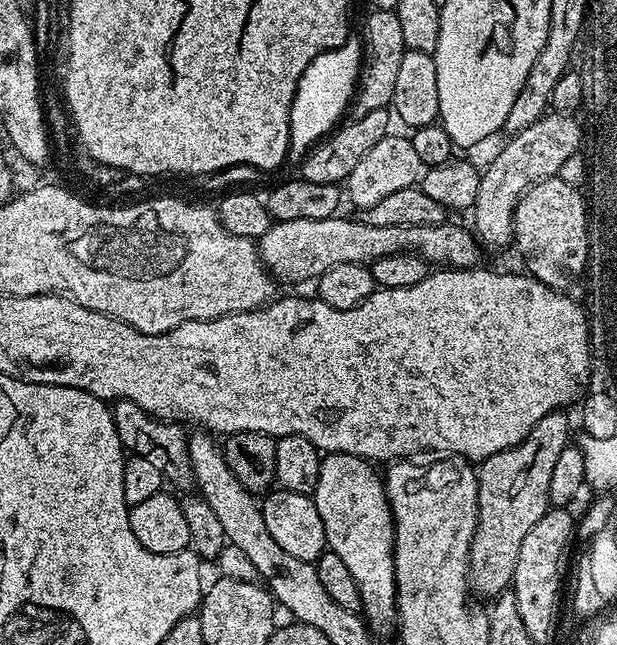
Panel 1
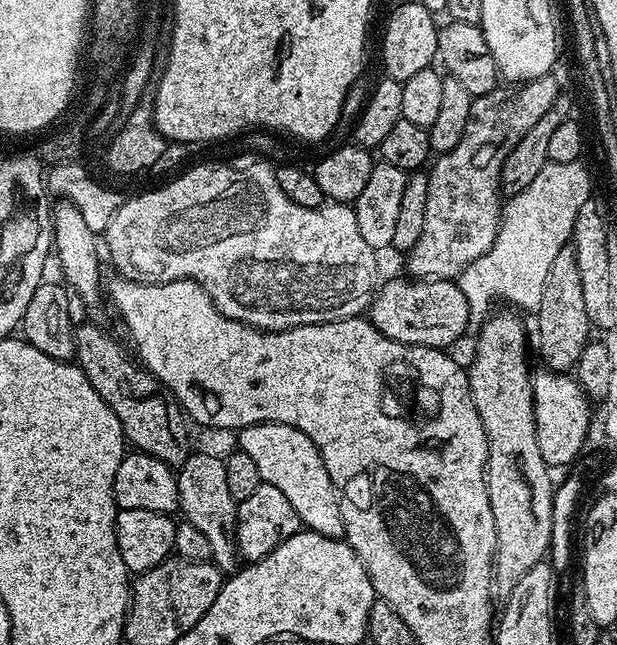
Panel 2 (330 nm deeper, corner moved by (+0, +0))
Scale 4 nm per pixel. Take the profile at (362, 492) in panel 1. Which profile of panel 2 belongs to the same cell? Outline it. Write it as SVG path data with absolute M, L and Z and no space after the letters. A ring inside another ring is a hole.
M261 423L239 429L238 436L240 436L239 451L250 454L254 466L258 466L258 474L263 483L278 486L278 490L286 494L286 499L290 502L290 506L294 506L305 529L335 540L343 537L344 523L340 496L322 462L322 454L318 454L310 437L289 424Z

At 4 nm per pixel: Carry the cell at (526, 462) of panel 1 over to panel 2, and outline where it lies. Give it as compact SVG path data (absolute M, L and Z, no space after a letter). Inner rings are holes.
M570 246L558 250L550 270L546 274L546 286L542 286L542 306L534 313L536 332L540 335L540 356L553 372L571 373L576 367L578 358L582 358L582 350L590 342L590 325L586 314L586 302L582 299L582 274L578 274L578 258Z

